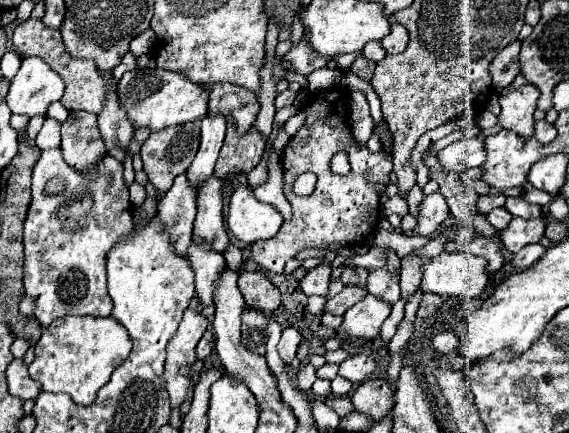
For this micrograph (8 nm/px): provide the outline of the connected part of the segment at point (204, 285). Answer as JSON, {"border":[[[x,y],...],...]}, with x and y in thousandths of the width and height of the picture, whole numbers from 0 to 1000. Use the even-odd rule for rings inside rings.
{"border":[[[337,545],[334,573],[330,573],[330,600],[344,633],[344,679],[351,697],[362,707],[373,707],[376,651],[383,647],[390,619],[397,614],[394,591],[383,582],[373,582],[366,564],[344,564],[344,550]]]}

